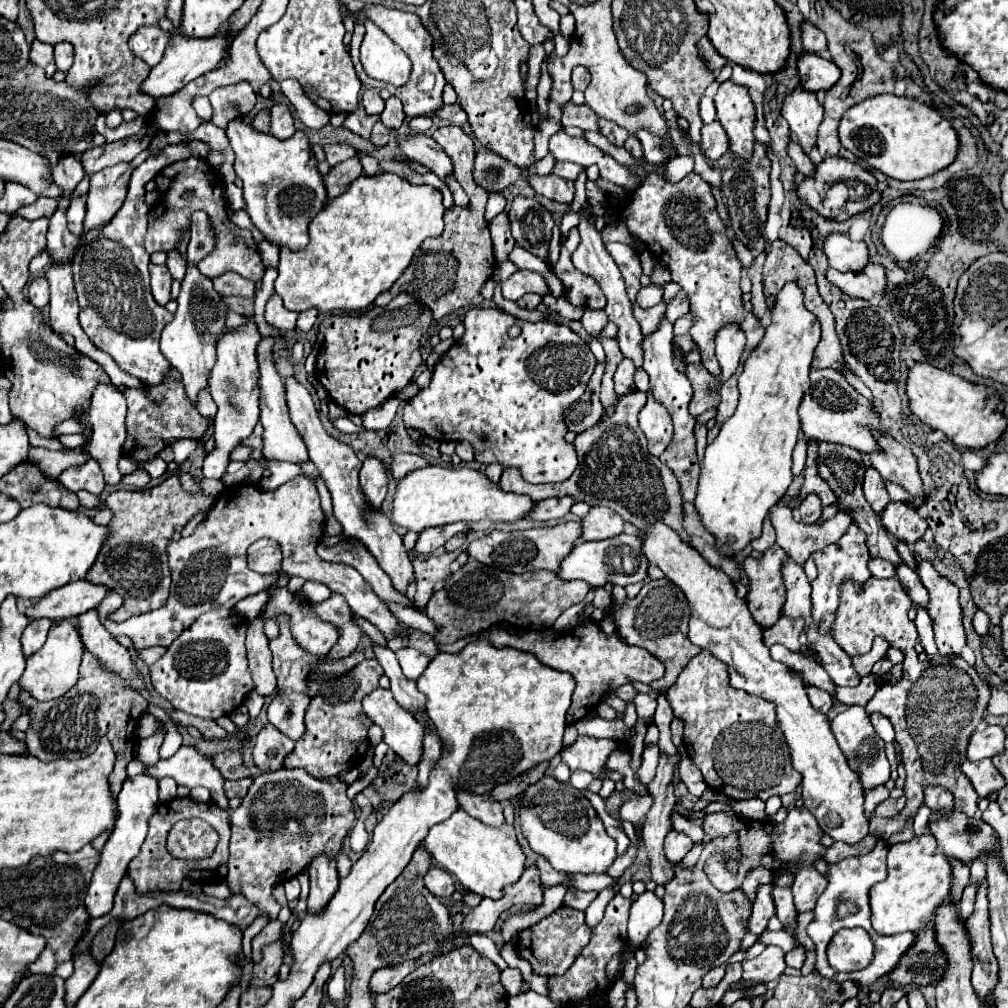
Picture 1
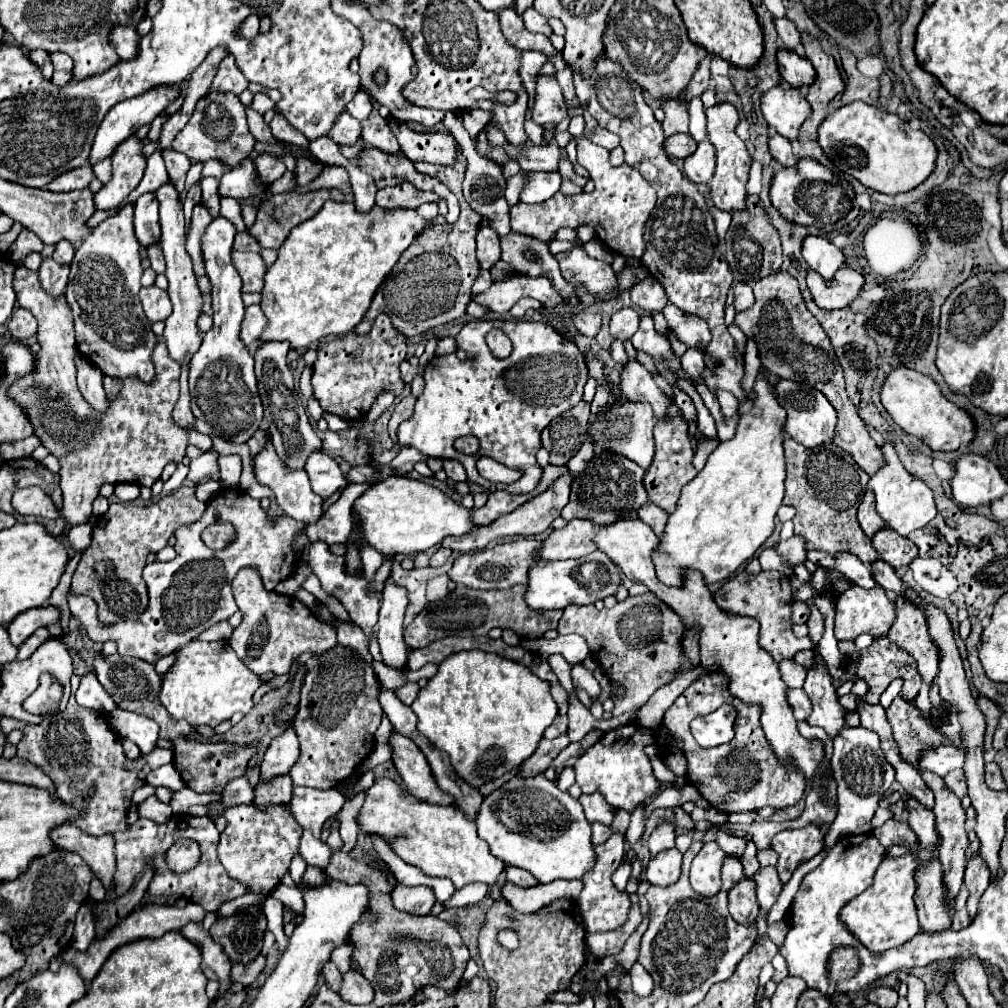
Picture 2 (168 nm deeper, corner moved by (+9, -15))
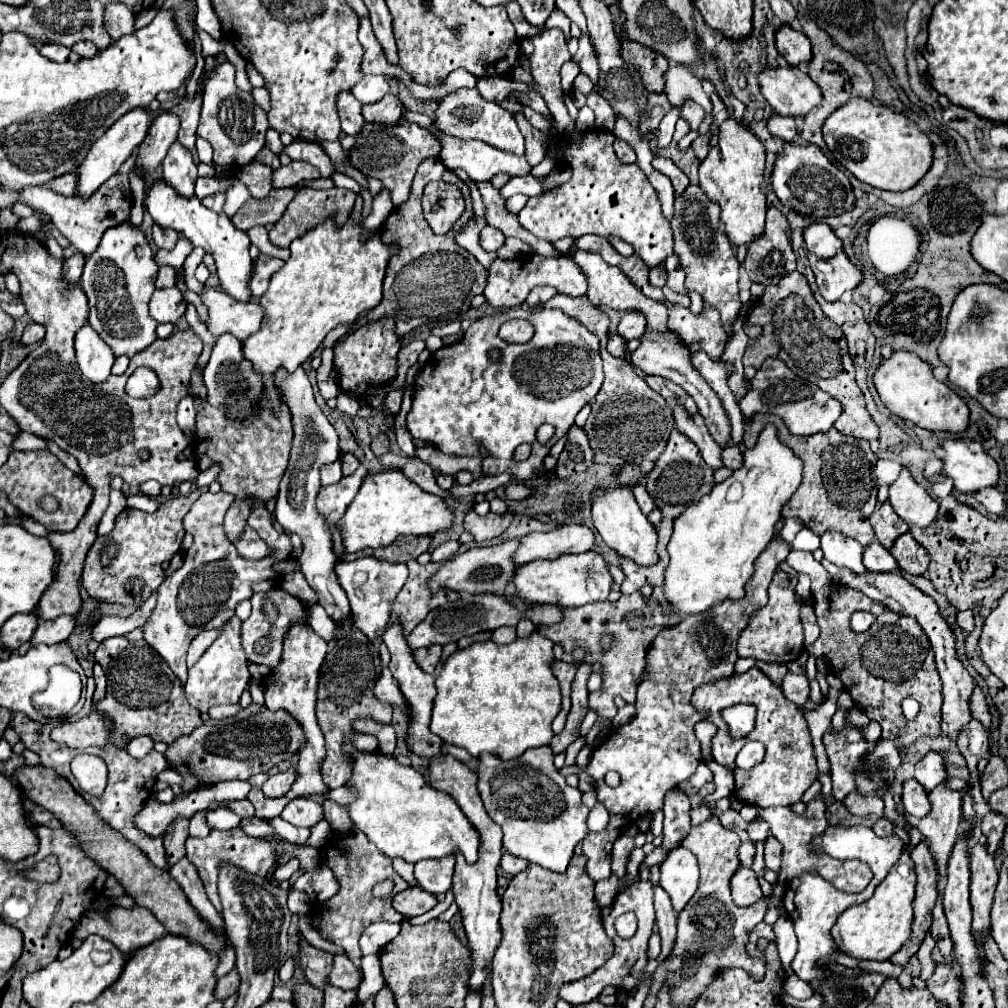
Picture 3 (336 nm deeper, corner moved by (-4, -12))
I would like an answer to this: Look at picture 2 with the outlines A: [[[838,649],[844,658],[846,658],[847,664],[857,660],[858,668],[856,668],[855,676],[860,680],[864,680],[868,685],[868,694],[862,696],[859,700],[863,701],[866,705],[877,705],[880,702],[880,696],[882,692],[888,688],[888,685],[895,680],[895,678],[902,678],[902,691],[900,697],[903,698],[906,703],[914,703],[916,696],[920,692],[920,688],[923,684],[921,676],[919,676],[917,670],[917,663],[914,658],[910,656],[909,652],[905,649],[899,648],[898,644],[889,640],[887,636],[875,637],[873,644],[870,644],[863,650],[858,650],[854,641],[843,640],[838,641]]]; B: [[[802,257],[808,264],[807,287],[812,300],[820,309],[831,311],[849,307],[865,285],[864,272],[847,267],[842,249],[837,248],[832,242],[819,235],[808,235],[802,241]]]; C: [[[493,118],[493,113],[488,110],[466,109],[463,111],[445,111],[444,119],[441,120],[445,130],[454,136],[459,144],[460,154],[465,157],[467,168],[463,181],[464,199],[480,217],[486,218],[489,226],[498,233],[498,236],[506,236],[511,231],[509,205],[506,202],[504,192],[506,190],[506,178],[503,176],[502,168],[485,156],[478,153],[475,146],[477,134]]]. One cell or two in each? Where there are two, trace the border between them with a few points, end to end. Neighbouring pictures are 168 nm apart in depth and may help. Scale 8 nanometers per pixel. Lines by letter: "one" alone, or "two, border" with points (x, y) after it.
A: one
B: two, border (845, 266), (842, 266), (829, 278), (809, 268)
C: two, border (461, 111), (461, 125), (474, 140)

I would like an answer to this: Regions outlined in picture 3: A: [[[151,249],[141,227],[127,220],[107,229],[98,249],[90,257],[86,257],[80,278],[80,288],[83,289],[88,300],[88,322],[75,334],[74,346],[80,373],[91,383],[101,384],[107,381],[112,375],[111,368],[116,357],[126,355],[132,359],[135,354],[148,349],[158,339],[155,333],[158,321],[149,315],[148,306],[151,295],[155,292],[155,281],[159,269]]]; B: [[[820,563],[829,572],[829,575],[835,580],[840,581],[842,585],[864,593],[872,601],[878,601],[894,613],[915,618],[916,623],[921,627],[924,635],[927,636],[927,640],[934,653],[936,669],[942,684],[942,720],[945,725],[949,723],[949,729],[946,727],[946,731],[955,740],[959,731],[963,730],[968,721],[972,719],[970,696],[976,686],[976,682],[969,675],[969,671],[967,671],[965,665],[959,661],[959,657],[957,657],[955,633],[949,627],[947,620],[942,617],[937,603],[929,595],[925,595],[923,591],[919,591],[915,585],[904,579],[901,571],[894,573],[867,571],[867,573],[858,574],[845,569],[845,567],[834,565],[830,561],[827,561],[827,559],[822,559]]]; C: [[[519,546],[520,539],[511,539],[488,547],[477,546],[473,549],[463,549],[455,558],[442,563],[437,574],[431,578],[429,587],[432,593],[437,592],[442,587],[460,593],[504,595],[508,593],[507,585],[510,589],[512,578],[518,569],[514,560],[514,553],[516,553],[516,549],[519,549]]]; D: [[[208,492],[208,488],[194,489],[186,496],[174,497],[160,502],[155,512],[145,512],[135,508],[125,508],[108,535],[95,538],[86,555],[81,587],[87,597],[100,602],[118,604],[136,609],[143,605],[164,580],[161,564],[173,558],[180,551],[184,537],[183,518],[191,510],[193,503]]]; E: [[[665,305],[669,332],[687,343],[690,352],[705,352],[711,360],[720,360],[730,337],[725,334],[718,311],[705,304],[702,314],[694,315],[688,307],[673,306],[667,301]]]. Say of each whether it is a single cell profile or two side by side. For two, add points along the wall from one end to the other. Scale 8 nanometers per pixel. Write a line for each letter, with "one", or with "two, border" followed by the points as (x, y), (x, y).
A: two, border (88, 322), (97, 335), (110, 348), (115, 357)
B: one
C: one
D: one
E: one

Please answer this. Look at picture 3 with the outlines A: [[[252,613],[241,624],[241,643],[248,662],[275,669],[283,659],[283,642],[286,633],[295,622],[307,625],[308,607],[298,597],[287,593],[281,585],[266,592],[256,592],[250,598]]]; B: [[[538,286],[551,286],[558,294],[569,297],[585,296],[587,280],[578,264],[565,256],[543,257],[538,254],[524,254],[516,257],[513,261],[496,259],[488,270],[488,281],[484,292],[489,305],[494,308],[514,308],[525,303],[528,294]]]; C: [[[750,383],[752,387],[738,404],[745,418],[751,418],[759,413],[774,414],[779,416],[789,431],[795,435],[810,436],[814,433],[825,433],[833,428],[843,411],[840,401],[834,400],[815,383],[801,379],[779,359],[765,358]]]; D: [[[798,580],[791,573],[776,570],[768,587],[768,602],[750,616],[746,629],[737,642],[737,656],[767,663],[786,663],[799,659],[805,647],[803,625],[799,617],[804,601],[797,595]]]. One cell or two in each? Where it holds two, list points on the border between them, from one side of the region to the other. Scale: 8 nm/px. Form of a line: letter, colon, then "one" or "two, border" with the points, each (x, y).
A: one
B: one
C: one
D: one

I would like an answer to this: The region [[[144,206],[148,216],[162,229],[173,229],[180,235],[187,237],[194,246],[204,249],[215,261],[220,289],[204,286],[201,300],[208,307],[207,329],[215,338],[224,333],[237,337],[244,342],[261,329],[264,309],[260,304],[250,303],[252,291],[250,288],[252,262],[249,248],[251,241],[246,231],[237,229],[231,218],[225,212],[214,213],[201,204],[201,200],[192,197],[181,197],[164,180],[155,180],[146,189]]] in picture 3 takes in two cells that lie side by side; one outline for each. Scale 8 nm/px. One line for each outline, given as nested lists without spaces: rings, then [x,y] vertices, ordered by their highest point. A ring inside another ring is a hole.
[[[155,180],[146,189],[144,206],[148,216],[162,229],[173,229],[180,235],[187,237],[194,246],[204,249],[215,261],[220,290],[237,301],[250,303],[252,291],[250,288],[252,262],[249,248],[251,241],[246,231],[237,229],[231,218],[225,212],[214,213],[201,204],[201,200],[192,197],[181,197],[164,180]]]
[[[204,286],[201,300],[208,307],[207,329],[215,338],[224,333],[244,342],[261,329],[264,309],[257,303],[243,303],[227,295],[223,290]]]

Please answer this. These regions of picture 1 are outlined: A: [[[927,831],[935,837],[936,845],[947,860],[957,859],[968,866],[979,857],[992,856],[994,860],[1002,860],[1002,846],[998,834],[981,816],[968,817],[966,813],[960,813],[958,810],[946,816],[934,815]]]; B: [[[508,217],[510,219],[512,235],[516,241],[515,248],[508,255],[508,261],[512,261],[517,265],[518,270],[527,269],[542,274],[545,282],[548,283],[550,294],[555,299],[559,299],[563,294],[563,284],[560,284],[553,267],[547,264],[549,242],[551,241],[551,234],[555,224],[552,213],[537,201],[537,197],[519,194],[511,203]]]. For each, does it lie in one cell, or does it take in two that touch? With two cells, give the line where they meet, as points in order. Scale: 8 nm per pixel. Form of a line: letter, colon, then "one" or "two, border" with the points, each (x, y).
A: one
B: two, border (516, 246), (522, 246), (546, 263)

